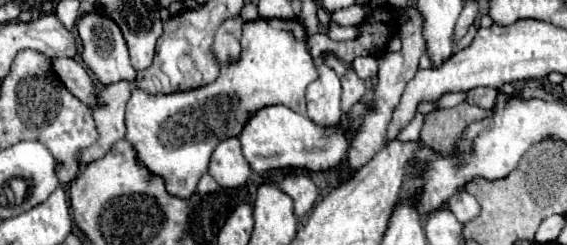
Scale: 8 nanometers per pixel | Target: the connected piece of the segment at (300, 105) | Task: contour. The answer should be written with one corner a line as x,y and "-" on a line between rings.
257,19
243,25
241,61
223,67
219,77
201,89
153,95
133,89
127,101
127,141
151,175
161,177
169,195
189,199
219,141
235,137
243,123
265,105
285,105
305,115
305,89
319,73
307,49
303,25
281,19

